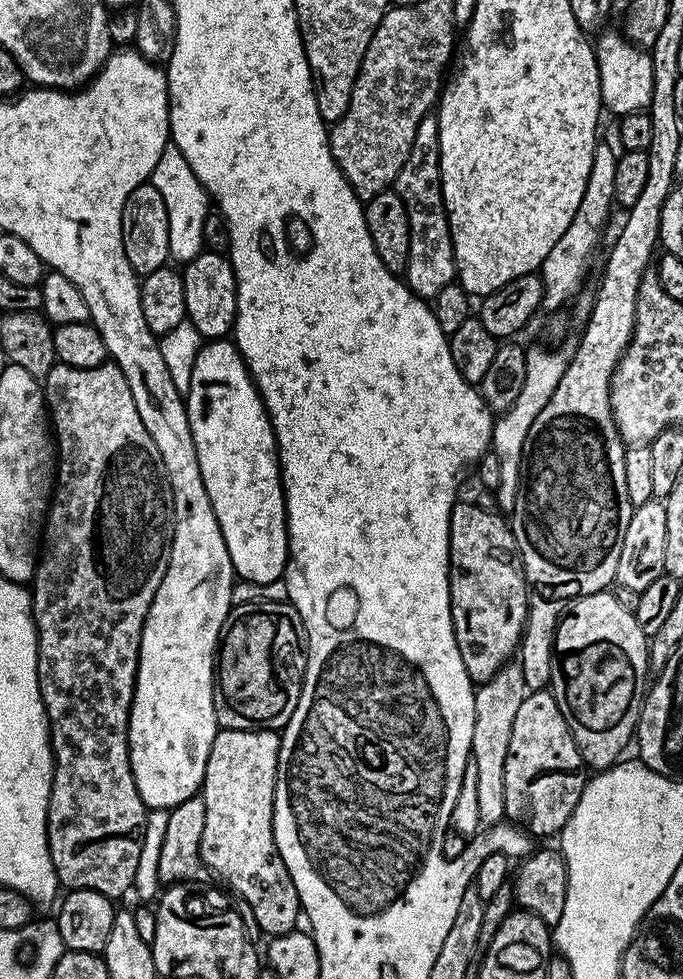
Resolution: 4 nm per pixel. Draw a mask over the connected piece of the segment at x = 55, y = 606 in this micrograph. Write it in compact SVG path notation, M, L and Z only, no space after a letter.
M57 362L54 367L48 371L48 375L43 377L42 387L44 398L48 405L50 413L50 424L54 429L54 443L58 449L58 471L56 474L56 483L54 485L54 495L52 503L48 509L48 519L44 521L44 531L42 533L42 547L39 549L39 560L36 565L36 574L30 581L30 595L32 597L32 621L36 624L36 669L40 675L40 693L44 699L44 709L48 715L50 725L50 739L52 741L52 754L54 757L54 767L52 769L52 793L48 799L48 849L52 855L52 869L56 872L57 881L61 885L65 884L65 889L75 890L85 888L100 892L103 896L117 898L124 891L131 889L137 883L140 870L140 851L144 845L144 825L146 823L146 809L142 798L138 794L138 786L134 782L134 774L130 766L128 757L128 719L130 718L130 706L132 705L132 695L136 689L136 671L138 670L138 654L140 653L140 635L146 614L150 610L150 602L154 602L154 594L158 594L158 586L162 586L162 578L168 569L170 562L170 550L174 543L174 525L172 522L172 507L174 498L170 490L170 478L166 478L166 466L162 466L162 454L158 454L158 446L154 446L154 438L146 434L146 426L142 426L142 418L138 418L138 406L134 406L134 394L130 394L130 386L126 386L126 378L117 364L105 362L97 368L71 368L65 364Z

